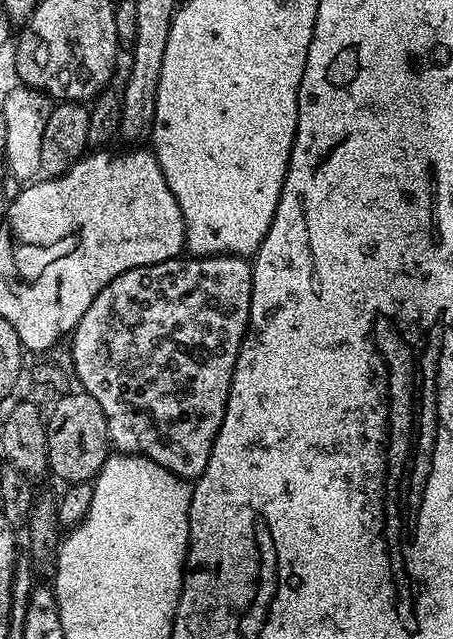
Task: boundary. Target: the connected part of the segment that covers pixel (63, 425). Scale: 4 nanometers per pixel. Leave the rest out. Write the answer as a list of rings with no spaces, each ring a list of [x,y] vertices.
[[[84,392],[76,393],[65,394],[54,404],[45,427],[49,470],[65,484],[92,482],[111,453],[107,416],[103,416],[99,400]]]

